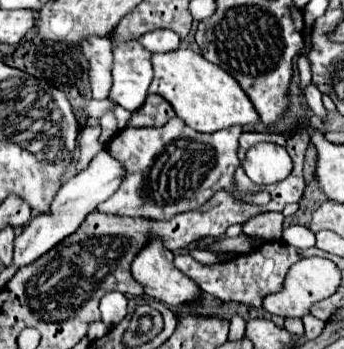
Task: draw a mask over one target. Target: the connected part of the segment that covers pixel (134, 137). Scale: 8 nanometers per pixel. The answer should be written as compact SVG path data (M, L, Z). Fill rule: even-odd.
M174 117L164 127L128 127L114 135L106 149L124 167L124 179L118 191L98 205L100 213L144 217L144 219L170 219L178 213L202 207L218 189L230 191L242 203L266 205L270 201L268 191L238 193L234 183L234 171L238 161L238 137L242 127L228 127L216 133L196 133L188 129L184 121Z

